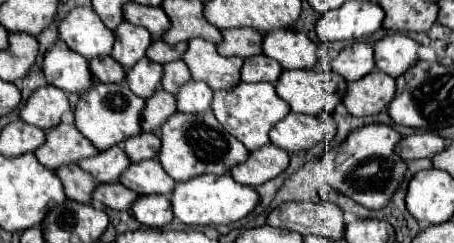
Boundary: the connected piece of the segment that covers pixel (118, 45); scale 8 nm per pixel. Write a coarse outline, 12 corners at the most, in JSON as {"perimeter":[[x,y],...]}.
{"perimeter":[[122,22],[112,58],[130,70],[146,56],[152,36],[146,28]]}

